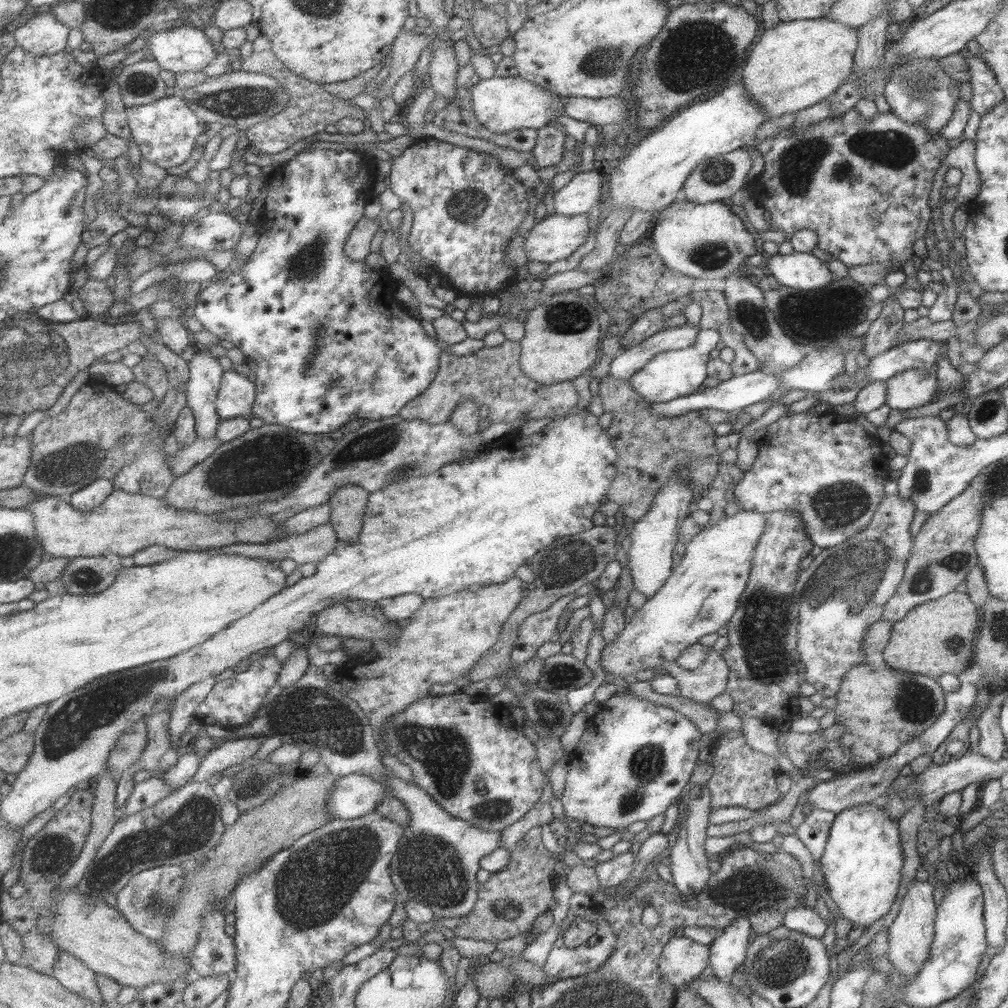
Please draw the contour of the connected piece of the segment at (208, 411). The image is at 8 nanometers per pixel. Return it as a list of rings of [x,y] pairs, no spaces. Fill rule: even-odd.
[[[209,351],[189,355],[191,380],[187,390],[188,406],[195,411],[199,439],[215,437],[222,421],[217,399],[225,370],[217,359]]]

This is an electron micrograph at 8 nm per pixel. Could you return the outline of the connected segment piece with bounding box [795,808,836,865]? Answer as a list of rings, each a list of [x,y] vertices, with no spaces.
[[[815,809],[803,817],[795,820],[796,836],[809,850],[814,864],[820,862],[823,854],[829,828],[835,819],[836,814],[832,812]]]

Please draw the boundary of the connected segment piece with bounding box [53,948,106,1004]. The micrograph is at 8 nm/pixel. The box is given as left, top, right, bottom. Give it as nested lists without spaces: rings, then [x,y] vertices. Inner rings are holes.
[[[63,948],[59,950],[59,962],[54,967],[53,977],[60,980],[67,990],[81,994],[93,1004],[103,1004],[106,1000],[103,999],[97,976],[86,962],[73,956],[71,952],[65,952]]]

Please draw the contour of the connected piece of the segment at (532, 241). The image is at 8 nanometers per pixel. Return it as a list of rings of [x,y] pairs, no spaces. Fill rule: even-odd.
[[[554,214],[545,217],[533,228],[525,240],[528,262],[553,263],[574,255],[589,236],[587,214],[566,216]]]

